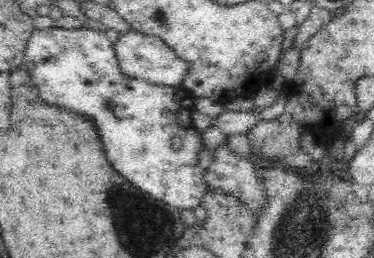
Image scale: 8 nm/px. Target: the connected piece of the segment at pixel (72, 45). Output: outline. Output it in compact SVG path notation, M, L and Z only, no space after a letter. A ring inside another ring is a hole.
M85 26L72 30L53 27L36 30L27 40L24 64L32 82L36 84L39 98L47 106L74 111L92 121L107 161L121 177L125 177L143 193L180 211L193 210L201 205L205 189L209 188L205 183L205 171L197 164L199 151L204 144L201 131L195 127L191 117L196 111L196 98L182 83L176 86L155 85L144 79L127 77L120 70L114 43L107 39L106 33Z

